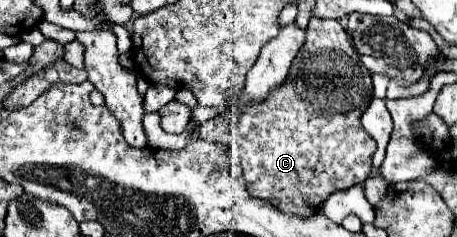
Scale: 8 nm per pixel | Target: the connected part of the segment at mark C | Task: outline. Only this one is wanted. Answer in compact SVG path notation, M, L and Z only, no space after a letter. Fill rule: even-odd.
M312 17L306 29L306 43L290 65L286 81L268 93L260 103L252 103L240 113L220 113L200 125L198 135L208 141L220 141L240 151L240 165L246 187L252 197L270 201L276 209L296 217L310 217L334 193L362 183L372 169L376 141L362 127L360 117L372 101L372 81L366 67L360 65L356 51L348 41L348 33L336 19Z

